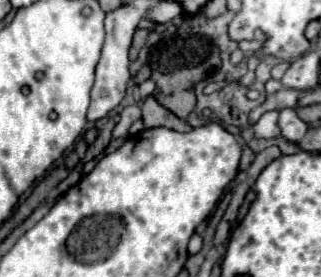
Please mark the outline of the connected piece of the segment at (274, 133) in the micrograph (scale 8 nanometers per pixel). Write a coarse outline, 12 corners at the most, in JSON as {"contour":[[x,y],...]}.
{"contour":[[267,111],[253,127],[255,139],[279,137],[279,113]]}

